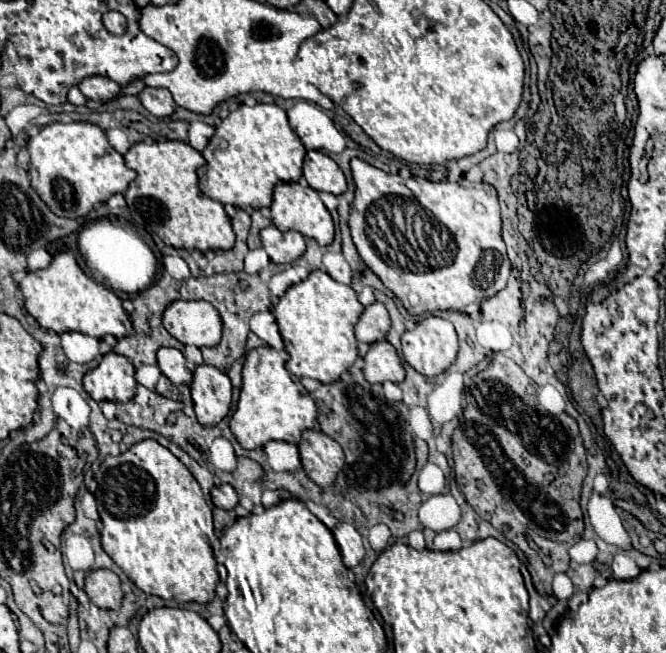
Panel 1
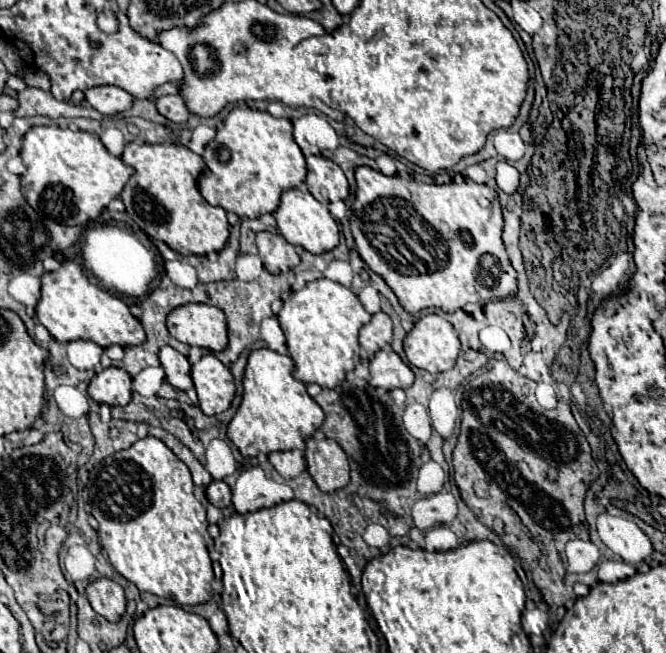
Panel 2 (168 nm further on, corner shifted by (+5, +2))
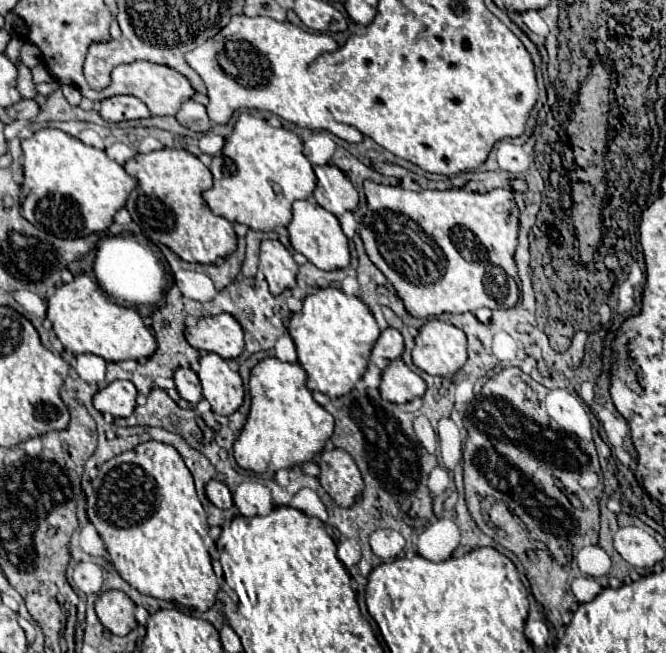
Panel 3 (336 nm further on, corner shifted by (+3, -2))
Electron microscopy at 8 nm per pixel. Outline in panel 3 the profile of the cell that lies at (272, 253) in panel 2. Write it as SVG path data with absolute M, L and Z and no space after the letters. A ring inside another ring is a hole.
M264 241L260 247L260 271L264 273L270 293L280 295L296 285L298 265L292 253L280 241Z

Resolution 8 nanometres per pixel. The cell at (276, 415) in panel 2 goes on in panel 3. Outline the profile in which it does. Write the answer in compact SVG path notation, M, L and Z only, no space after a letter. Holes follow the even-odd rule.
M268 357L260 361L250 375L250 395L252 395L250 415L242 427L240 437L234 443L234 457L242 469L260 473L260 475L276 473L278 469L292 469L292 467L304 465L312 461L314 455L322 453L324 443L334 433L334 417L312 399L312 393L306 387L306 371L300 365L282 363L276 357Z

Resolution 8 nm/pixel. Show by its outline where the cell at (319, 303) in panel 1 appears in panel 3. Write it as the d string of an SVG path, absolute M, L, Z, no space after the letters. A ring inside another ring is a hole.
M334 287L308 295L302 311L290 317L288 331L296 343L298 361L308 373L308 389L326 393L330 399L342 397L354 389L364 375L370 351L380 337L380 329L370 309L358 297L348 297Z

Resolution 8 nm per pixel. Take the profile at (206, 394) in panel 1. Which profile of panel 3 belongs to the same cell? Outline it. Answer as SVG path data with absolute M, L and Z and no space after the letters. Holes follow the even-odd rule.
M204 353L200 357L198 377L204 389L204 397L218 415L232 415L244 401L242 377L230 369L228 361L216 353Z

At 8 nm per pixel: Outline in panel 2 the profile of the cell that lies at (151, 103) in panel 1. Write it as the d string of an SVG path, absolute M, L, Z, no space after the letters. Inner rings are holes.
M164 95L154 99L154 105L158 109L160 115L164 115L168 121L172 123L184 123L190 115L190 111L186 109L184 101L180 95Z

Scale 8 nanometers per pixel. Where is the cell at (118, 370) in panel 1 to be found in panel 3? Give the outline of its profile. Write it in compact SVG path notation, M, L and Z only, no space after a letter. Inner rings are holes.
M114 381L94 397L94 407L100 413L110 413L118 417L130 417L136 407L138 391L130 381Z

